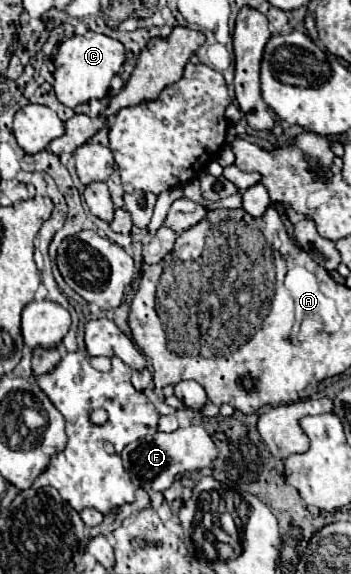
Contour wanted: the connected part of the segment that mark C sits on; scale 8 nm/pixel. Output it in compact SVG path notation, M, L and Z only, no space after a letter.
M87 31L85 35L73 35L71 39L63 41L57 47L57 55L53 57L55 65L53 89L57 93L57 99L67 107L77 107L81 103L87 103L89 99L103 99L109 91L113 75L121 71L123 61L125 49L121 41L95 31Z

